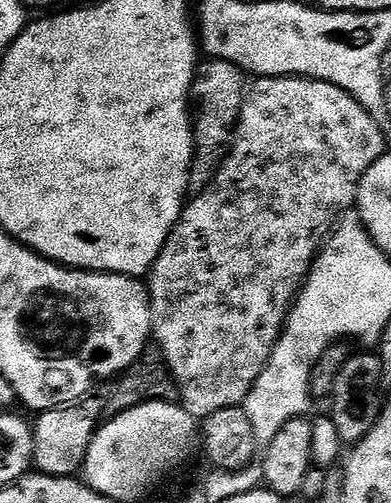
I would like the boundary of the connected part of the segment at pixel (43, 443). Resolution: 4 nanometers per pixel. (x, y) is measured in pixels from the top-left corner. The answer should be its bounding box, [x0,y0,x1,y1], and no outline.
[33,393,108,477]

